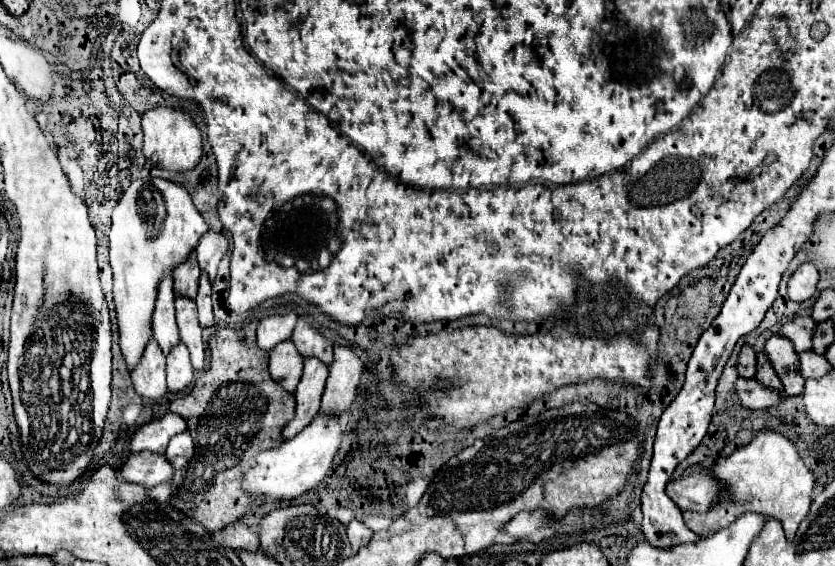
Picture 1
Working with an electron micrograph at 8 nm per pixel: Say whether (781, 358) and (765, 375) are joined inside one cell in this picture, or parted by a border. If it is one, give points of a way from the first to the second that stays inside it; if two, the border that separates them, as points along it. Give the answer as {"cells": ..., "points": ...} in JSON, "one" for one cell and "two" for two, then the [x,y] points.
{"cells":"two","points":[[764,351],[766,356],[769,356],[779,379],[782,381],[783,391]]}

